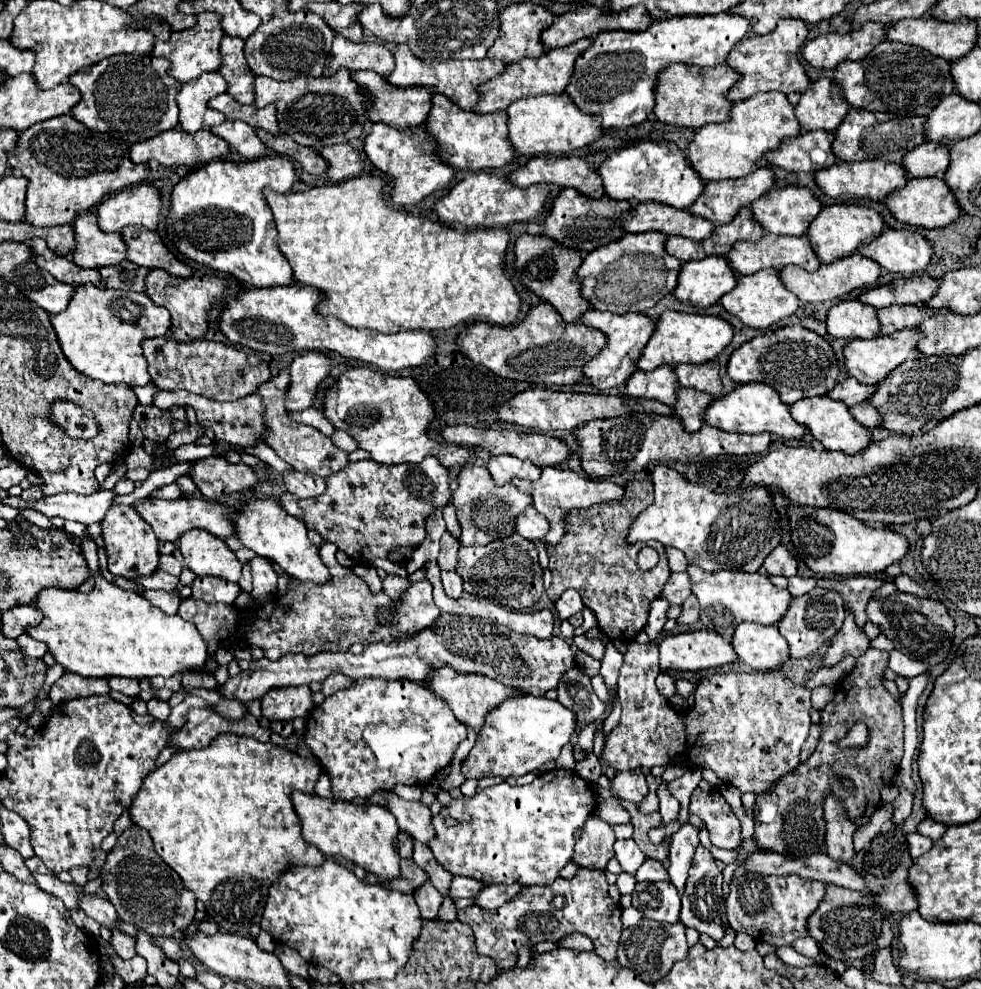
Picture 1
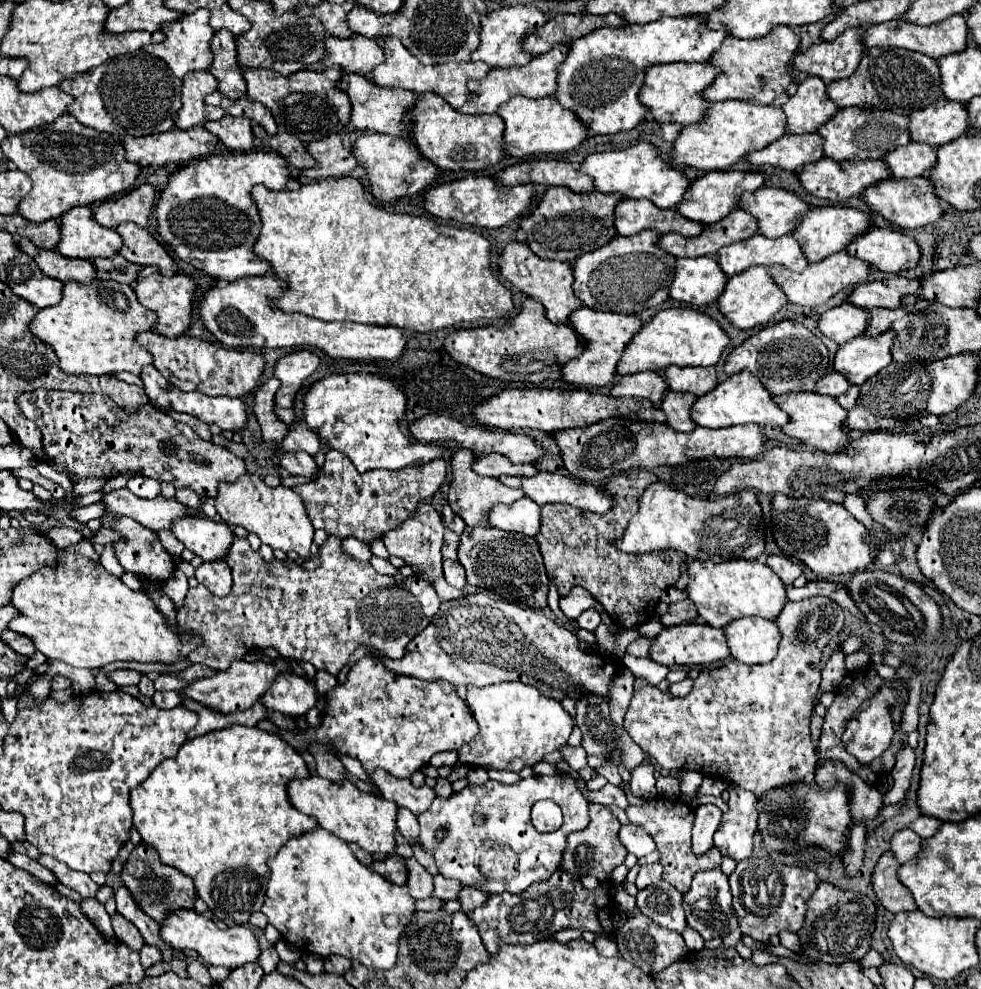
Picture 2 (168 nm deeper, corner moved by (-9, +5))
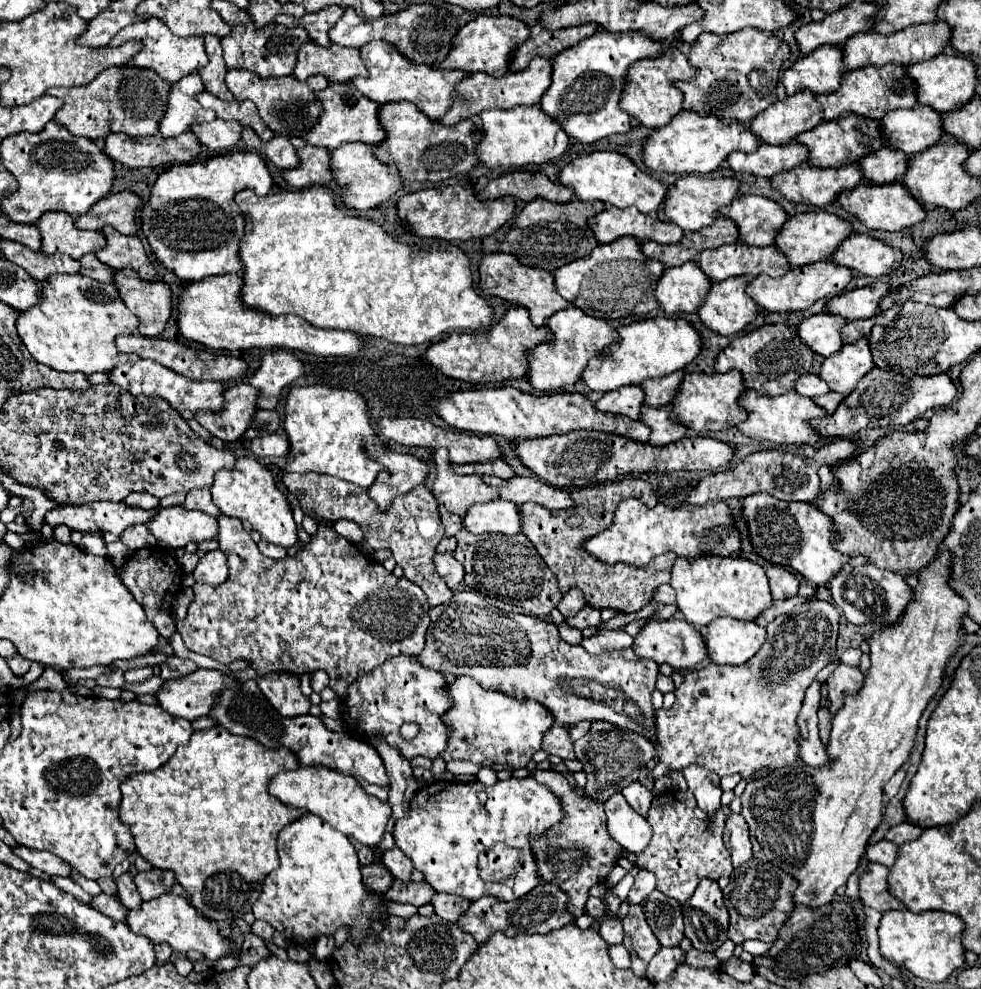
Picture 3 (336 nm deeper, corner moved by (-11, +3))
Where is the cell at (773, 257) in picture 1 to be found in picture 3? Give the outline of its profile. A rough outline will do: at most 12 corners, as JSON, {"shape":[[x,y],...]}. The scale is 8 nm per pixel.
{"shape":[[734,243],[706,249],[698,265],[712,283],[734,275],[782,277],[776,245]]}

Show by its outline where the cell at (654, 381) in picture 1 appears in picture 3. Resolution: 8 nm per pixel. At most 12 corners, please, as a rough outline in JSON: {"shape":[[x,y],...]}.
{"shape":[[626,385],[604,393],[596,407],[604,413],[640,417],[642,391]]}

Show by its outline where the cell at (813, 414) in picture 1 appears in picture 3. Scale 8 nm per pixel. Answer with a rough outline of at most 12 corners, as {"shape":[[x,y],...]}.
{"shape":[[744,391],[736,429],[752,439],[822,441],[810,419],[826,415],[796,391]]}

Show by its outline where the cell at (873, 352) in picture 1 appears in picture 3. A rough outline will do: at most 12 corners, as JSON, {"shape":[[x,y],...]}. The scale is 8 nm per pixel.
{"shape":[[866,339],[824,359],[818,377],[842,395],[874,367]]}

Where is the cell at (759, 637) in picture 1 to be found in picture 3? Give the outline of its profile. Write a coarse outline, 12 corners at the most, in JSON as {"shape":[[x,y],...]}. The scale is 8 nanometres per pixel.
{"shape":[[714,619],[704,635],[710,661],[742,665],[758,653],[764,627]]}

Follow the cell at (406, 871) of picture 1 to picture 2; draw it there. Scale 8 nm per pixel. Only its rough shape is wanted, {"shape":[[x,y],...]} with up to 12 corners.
{"shape":[[402,855],[374,861],[370,869],[396,885],[406,885]]}

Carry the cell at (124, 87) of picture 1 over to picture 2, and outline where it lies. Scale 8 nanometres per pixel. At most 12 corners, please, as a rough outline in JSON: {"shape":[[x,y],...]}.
{"shape":[[134,51],[62,81],[82,125],[174,129],[182,81]]}

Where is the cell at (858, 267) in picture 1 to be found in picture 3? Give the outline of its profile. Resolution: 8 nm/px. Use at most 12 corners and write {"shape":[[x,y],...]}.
{"shape":[[816,261],[746,287],[772,313],[808,309],[840,295],[852,271]]}

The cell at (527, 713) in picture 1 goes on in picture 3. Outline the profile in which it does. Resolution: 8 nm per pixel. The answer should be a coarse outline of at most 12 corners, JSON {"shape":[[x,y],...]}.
{"shape":[[446,683],[444,761],[526,767],[552,715],[540,703]]}

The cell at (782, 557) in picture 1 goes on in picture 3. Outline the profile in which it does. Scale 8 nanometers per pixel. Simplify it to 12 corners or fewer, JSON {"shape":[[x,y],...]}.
{"shape":[[770,565],[772,599],[798,593],[800,581],[788,569]]}

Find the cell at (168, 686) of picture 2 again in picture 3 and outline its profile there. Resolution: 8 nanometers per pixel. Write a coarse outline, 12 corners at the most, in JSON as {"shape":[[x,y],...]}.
{"shape":[[160,677],[144,683],[124,683],[122,691],[136,695],[156,695],[162,687]]}

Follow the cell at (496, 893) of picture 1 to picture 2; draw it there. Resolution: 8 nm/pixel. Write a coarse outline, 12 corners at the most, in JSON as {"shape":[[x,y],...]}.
{"shape":[[466,887],[460,893],[462,911],[472,911],[488,901],[482,889]]}

